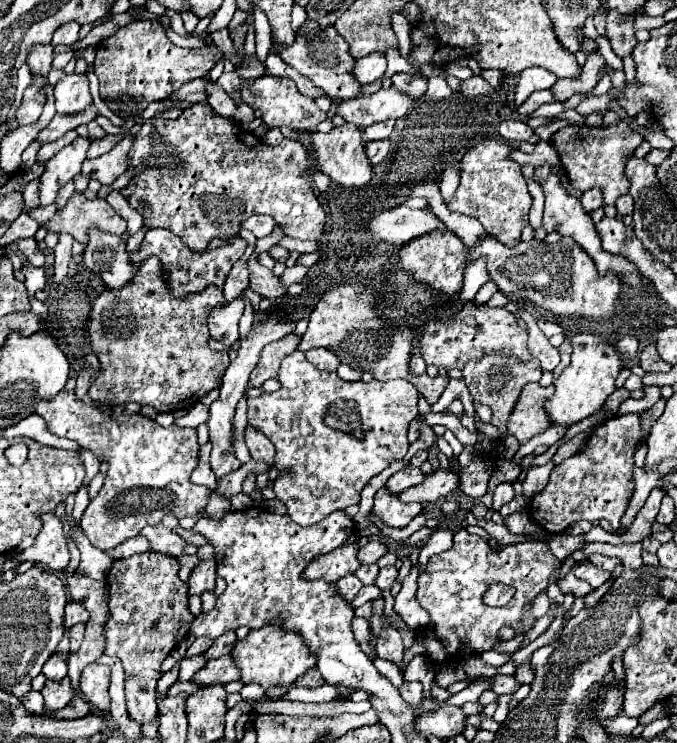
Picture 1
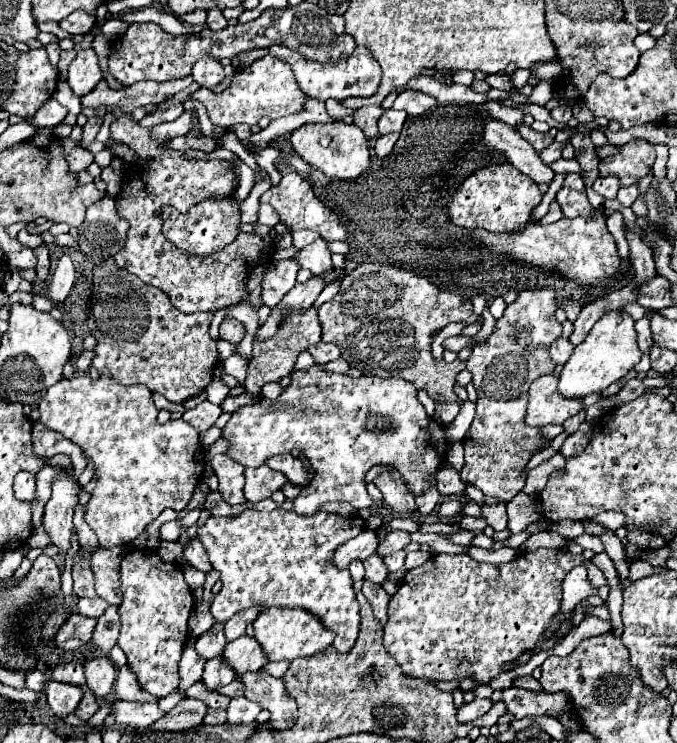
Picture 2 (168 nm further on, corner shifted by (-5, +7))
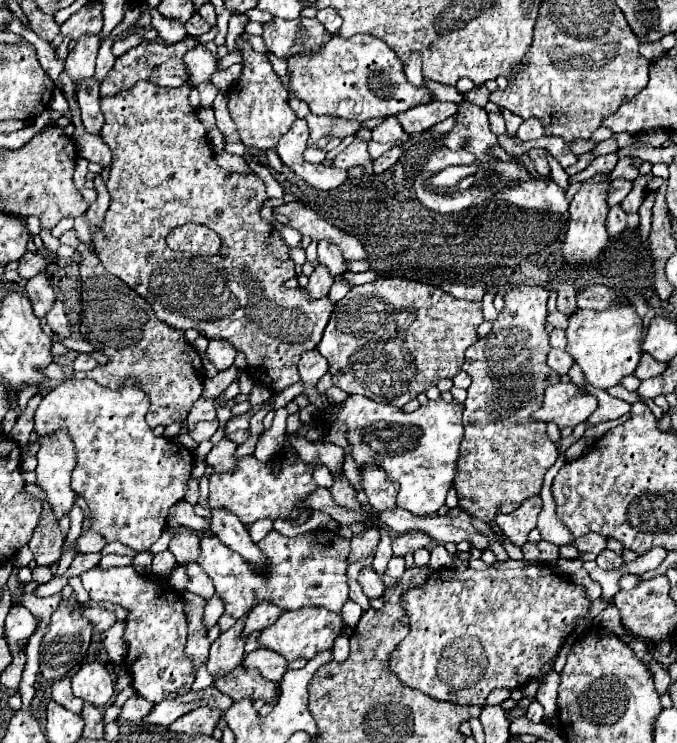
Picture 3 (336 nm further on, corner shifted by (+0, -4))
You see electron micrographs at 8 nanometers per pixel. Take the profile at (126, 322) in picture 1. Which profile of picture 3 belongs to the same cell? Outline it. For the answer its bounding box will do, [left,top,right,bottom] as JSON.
[60,230,202,428]

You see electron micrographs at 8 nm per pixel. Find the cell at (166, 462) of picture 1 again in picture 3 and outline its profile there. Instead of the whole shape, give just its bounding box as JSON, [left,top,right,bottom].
[34,378,194,552]

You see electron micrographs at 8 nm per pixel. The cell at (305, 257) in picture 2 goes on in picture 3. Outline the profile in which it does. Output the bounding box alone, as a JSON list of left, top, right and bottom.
[318,240,348,276]

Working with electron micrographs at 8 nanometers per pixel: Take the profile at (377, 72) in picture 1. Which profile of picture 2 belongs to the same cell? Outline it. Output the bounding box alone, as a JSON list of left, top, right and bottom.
[269,45,381,101]

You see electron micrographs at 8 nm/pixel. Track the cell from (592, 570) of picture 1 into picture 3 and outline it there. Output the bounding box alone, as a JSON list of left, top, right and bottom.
[390,564,592,706]

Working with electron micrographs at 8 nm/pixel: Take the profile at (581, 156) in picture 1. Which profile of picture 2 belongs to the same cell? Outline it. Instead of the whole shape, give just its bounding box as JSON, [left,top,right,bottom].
[599,141,655,185]

